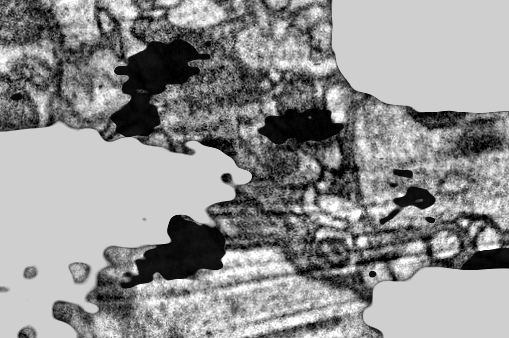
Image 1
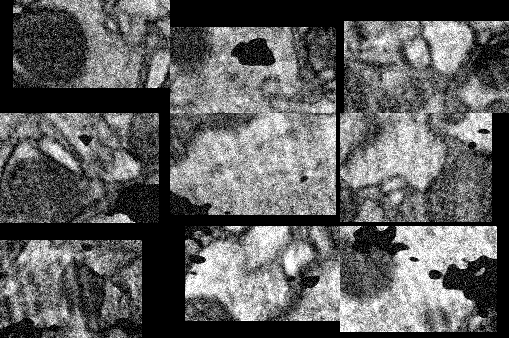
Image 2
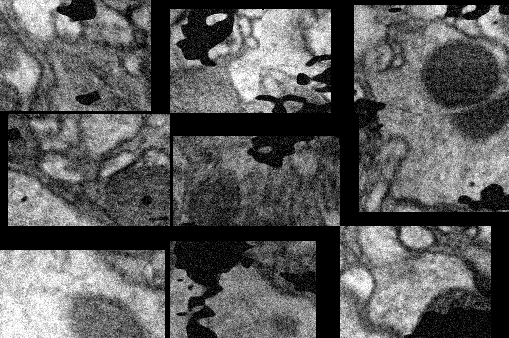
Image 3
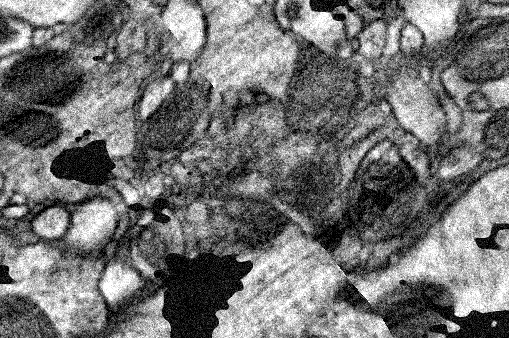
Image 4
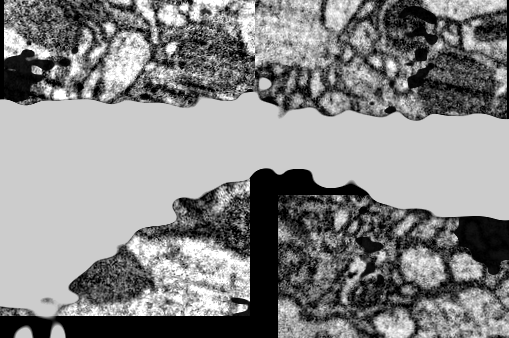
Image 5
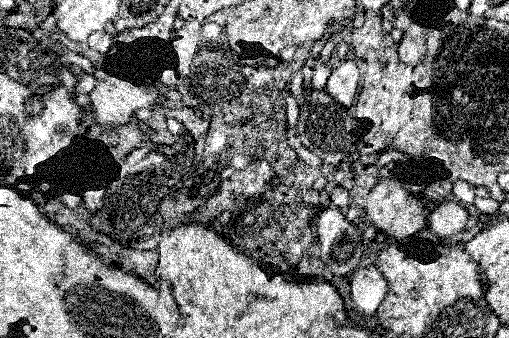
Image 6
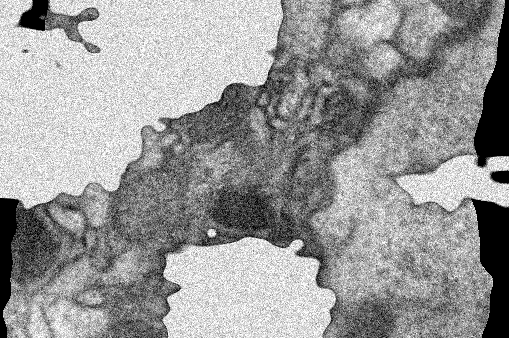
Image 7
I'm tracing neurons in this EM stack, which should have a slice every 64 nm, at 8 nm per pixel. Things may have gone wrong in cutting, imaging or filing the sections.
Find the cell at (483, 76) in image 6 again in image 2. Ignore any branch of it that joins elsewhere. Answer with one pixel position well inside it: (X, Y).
(57, 70)

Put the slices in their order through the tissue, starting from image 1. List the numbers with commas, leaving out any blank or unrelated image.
1, 7, 2, 3, 4, 5, 6

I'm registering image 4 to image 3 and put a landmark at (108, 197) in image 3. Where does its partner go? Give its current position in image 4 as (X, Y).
(415, 196)

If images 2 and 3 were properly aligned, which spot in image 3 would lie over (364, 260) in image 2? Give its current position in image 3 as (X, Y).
(102, 316)

